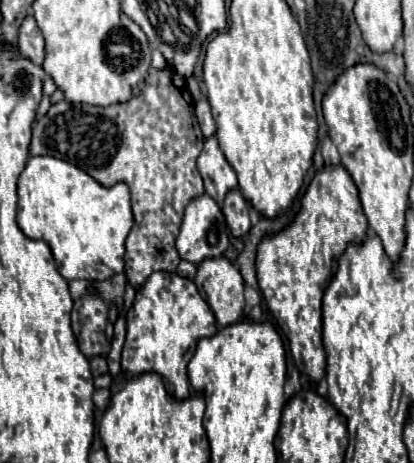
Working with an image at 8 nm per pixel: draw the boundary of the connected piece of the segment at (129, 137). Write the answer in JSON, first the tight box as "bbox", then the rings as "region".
{"bbox":[30,69,204,289],"region":[[[148,69],[148,79],[140,87],[140,95],[128,103],[116,103],[112,107],[88,107],[84,103],[54,103],[44,117],[40,117],[32,129],[30,155],[52,155],[64,159],[80,169],[86,169],[98,183],[112,187],[118,181],[128,183],[132,193],[134,227],[126,239],[126,279],[136,289],[154,271],[176,271],[180,255],[176,251],[176,237],[184,217],[184,209],[190,199],[204,193],[202,177],[196,169],[196,159],[202,151],[204,135],[196,121],[192,95],[188,93],[184,77],[174,69]]]}

